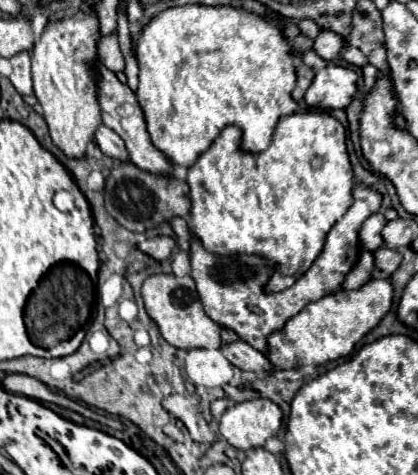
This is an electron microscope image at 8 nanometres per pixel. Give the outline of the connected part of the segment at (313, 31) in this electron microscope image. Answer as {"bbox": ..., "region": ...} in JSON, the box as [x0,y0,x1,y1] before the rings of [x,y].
{"bbox":[298,19,320,39],"region":[[[310,19],[298,21],[298,27],[300,27],[300,31],[302,31],[304,35],[308,35],[310,39],[316,39],[318,33],[320,33],[320,27],[318,27],[314,21],[310,21]]]}

